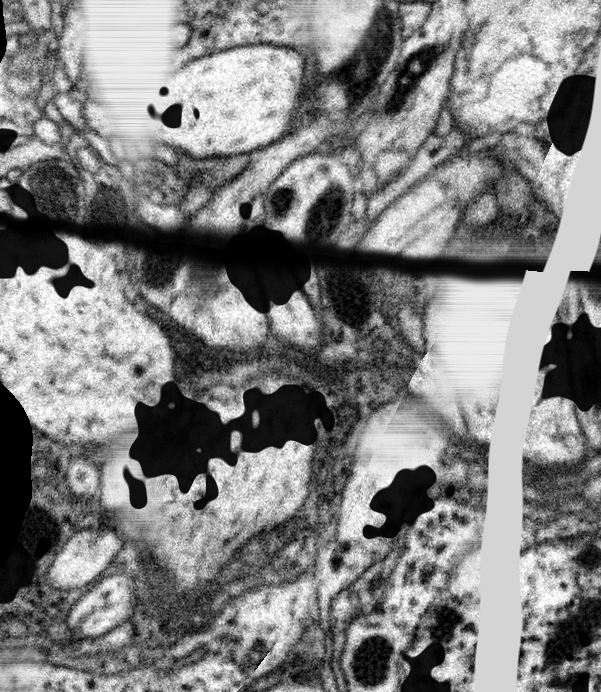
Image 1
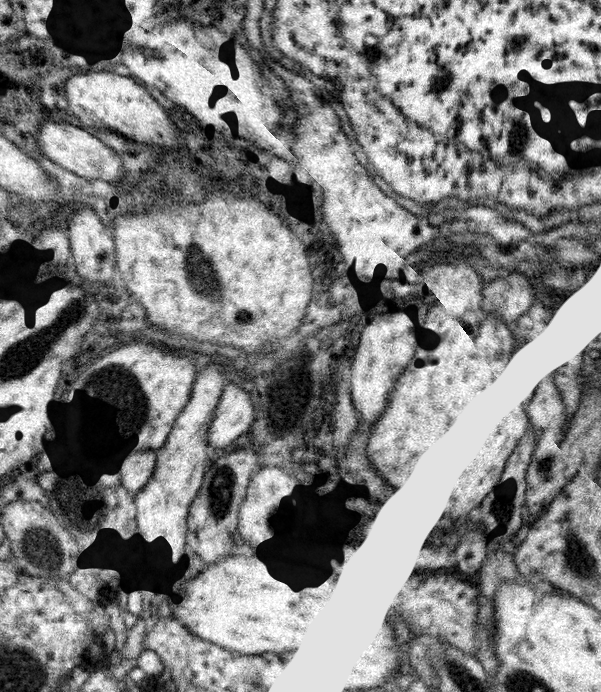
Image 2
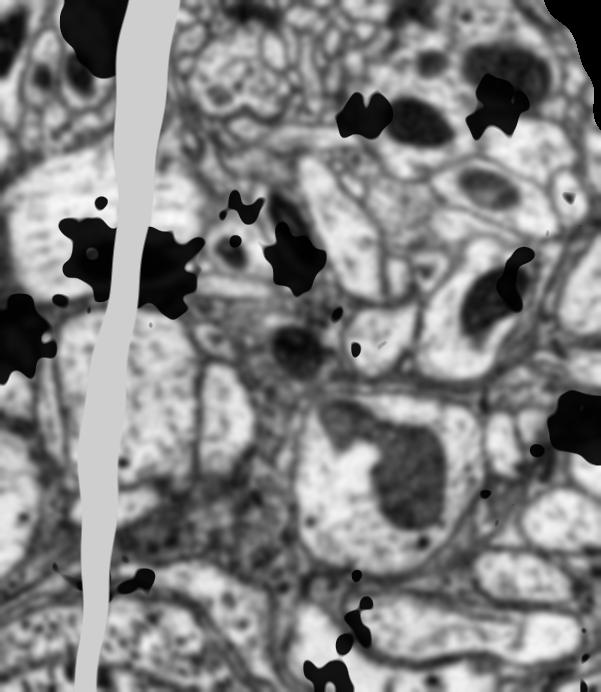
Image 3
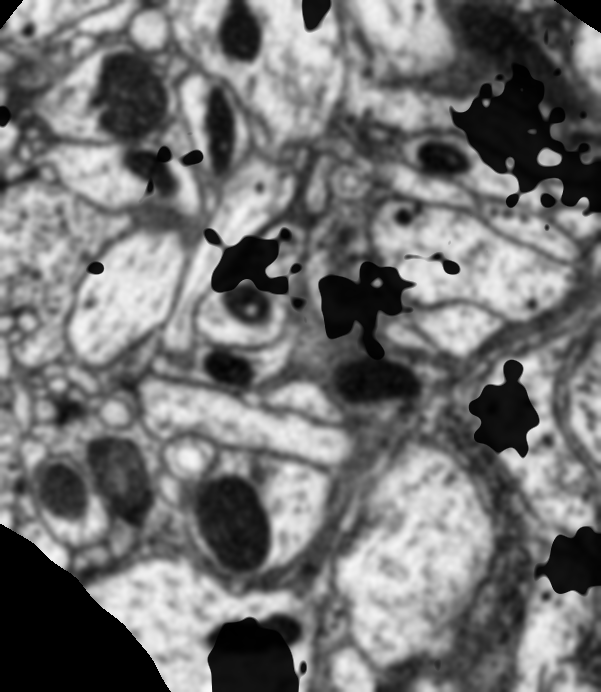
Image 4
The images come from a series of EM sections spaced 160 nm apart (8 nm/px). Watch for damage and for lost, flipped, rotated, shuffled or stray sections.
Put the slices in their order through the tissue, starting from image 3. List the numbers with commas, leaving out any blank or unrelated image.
3, 2, 4, 1

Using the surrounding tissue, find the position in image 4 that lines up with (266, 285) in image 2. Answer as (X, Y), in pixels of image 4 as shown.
(417, 466)

